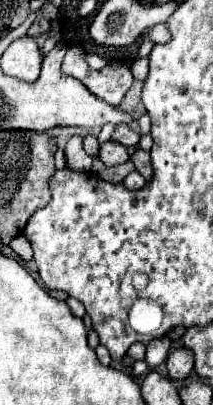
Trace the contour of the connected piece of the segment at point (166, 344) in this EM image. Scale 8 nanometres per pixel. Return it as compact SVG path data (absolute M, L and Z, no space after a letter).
M165 335L165 337L161 337L161 339L157 339L157 341L151 341L151 343L147 345L147 357L145 357L145 361L149 363L149 367L157 367L157 365L161 365L161 363L165 361L171 343L173 343L173 341Z

